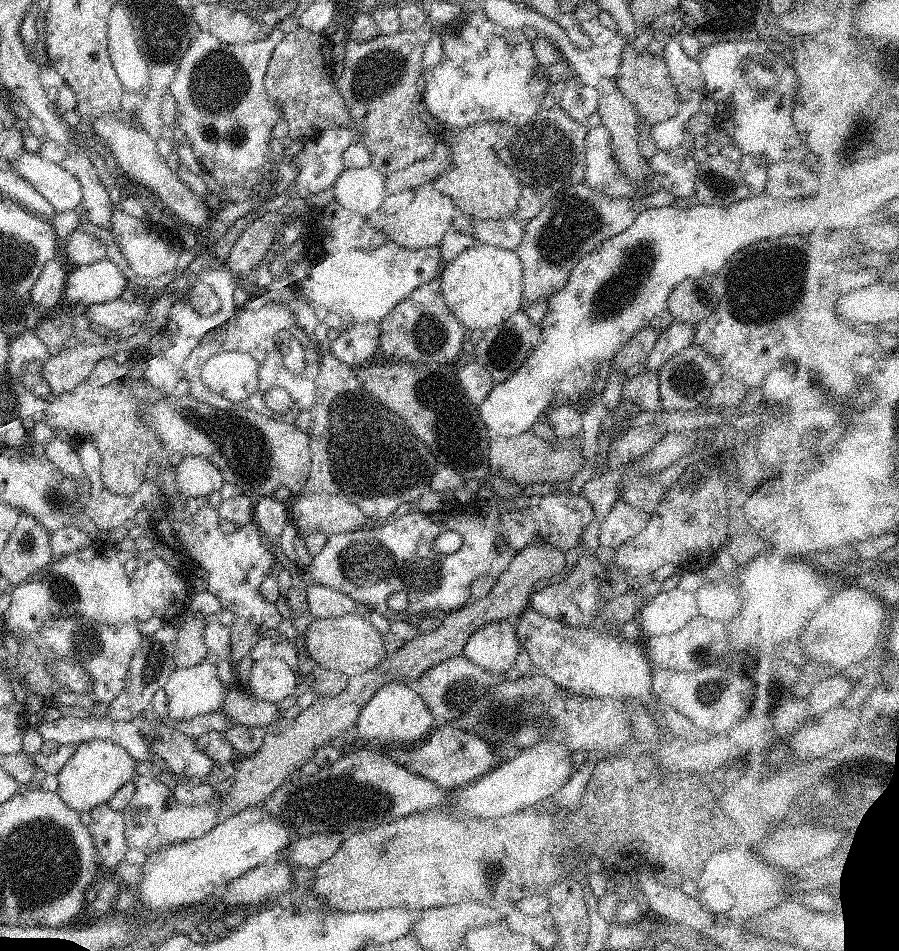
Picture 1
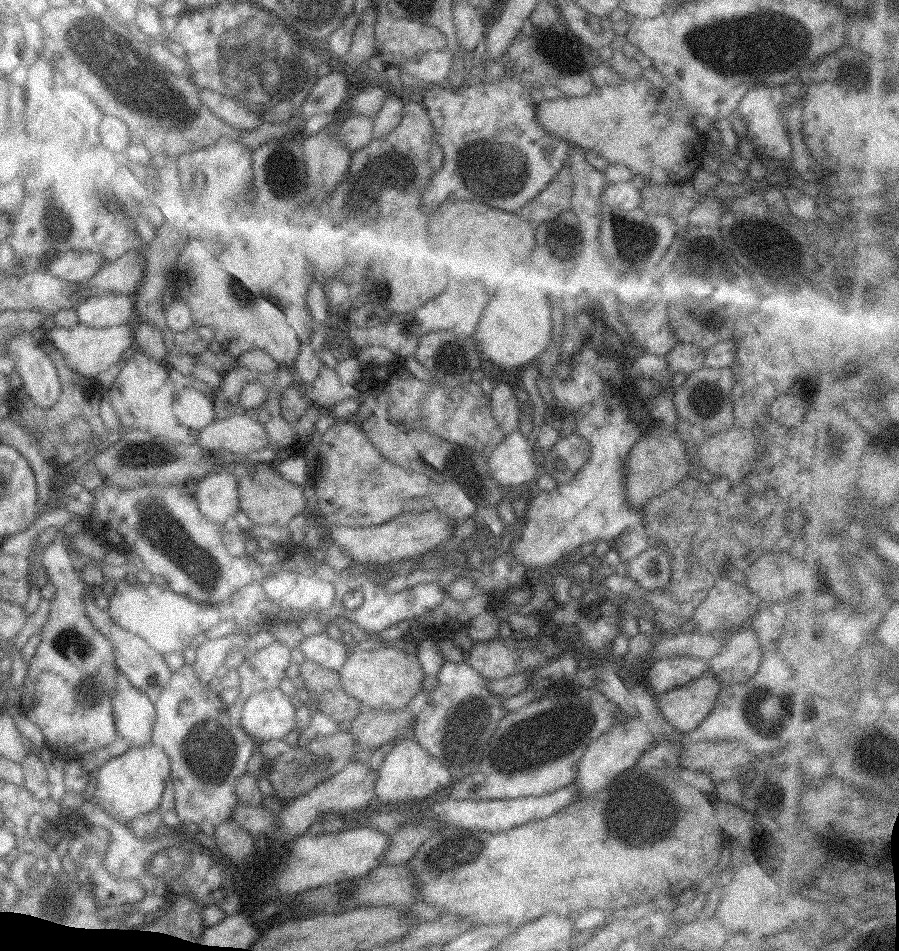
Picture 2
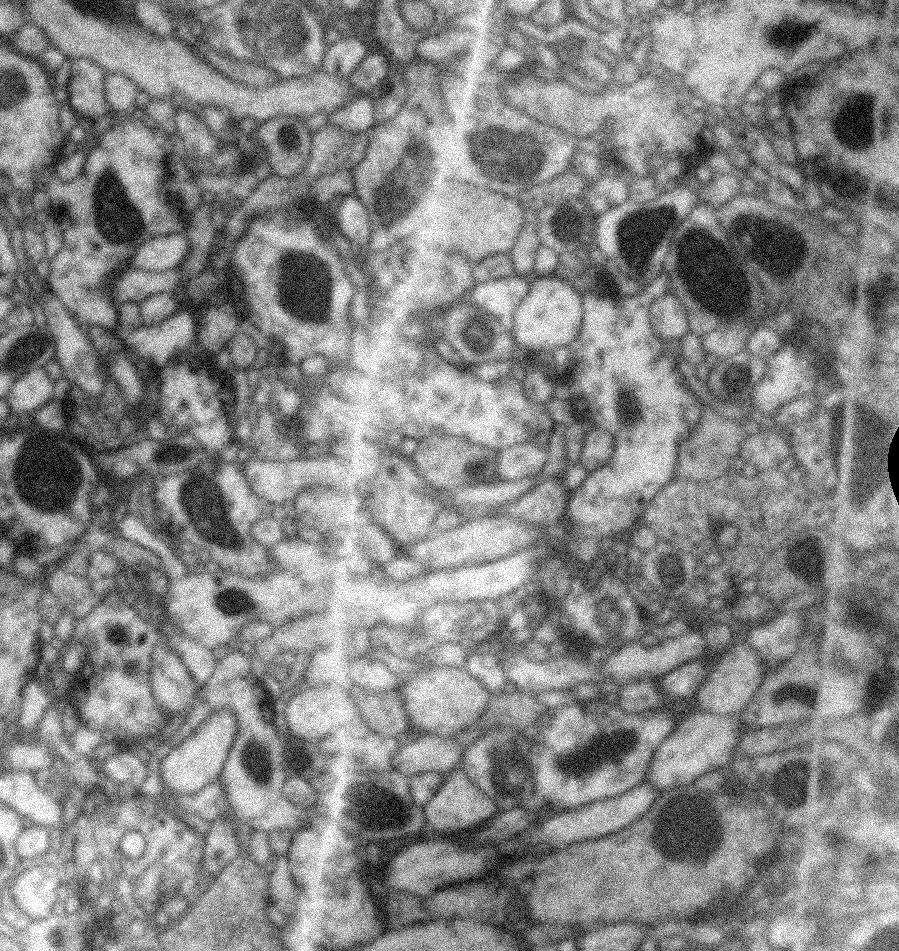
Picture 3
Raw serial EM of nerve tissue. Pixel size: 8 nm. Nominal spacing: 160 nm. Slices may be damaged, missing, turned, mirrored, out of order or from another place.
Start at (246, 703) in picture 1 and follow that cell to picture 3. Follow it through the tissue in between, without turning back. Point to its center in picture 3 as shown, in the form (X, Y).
(437, 755)

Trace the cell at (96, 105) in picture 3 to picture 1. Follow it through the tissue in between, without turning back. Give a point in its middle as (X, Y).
(74, 20)

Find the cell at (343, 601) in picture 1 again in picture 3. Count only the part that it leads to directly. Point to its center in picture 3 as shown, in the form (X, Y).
(366, 673)

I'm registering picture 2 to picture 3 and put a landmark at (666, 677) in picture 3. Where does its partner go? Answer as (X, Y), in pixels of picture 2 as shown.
(644, 681)

